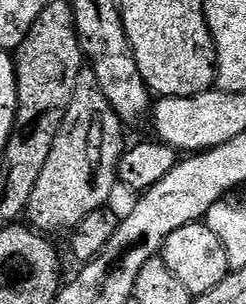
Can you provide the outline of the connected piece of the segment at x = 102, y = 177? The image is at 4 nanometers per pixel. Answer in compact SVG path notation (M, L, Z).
M86 68L78 76L74 96L70 96L70 108L66 108L66 116L50 148L50 157L30 196L26 218L37 231L71 231L82 224L90 212L103 210L111 203L108 201L112 193L118 190L120 157L126 149L124 130L125 123L114 112L110 100L102 96L94 72Z

